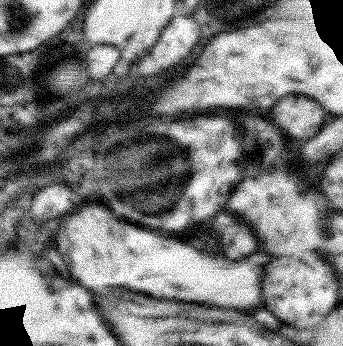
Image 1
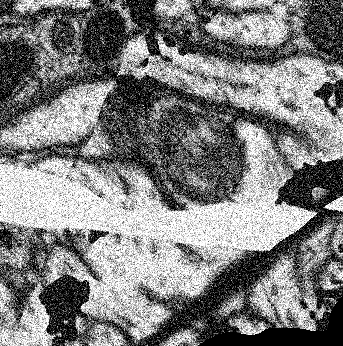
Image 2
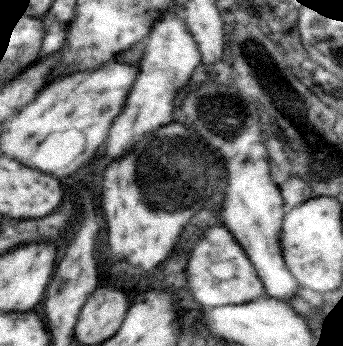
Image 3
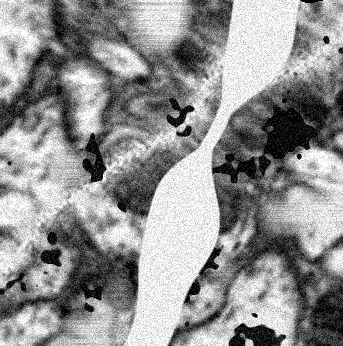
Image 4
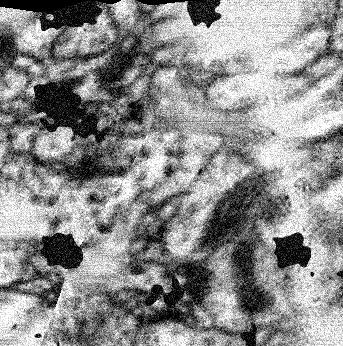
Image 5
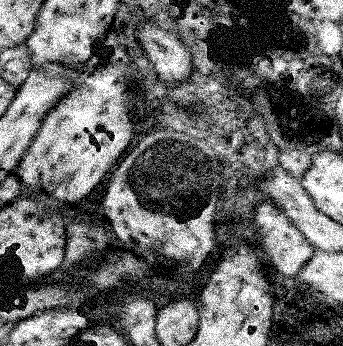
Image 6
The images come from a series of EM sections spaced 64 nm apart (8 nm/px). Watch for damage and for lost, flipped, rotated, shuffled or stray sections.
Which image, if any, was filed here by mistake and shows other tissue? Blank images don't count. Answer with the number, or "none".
5

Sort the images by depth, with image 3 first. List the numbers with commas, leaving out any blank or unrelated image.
3, 4, 6, 1, 2

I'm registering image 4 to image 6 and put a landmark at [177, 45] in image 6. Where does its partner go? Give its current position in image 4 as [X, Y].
[143, 64]

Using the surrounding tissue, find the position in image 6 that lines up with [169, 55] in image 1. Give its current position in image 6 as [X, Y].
[281, 232]

